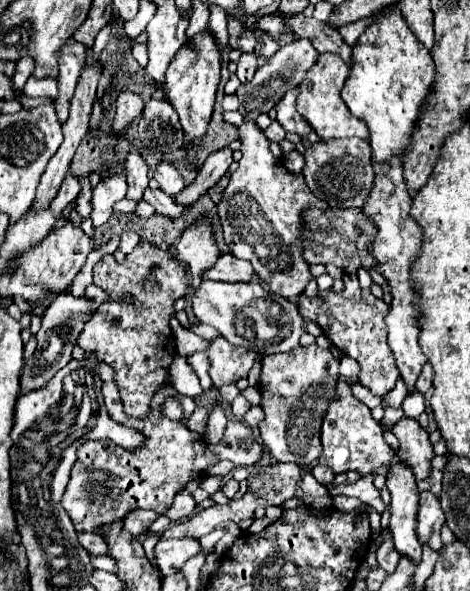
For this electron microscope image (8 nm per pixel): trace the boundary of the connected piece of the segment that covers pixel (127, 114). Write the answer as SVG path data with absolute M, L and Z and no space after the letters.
M120 91L116 95L114 105L116 105L116 117L112 123L112 133L116 137L120 137L120 133L126 131L126 127L134 121L134 117L138 117L142 113L144 99L134 91Z

